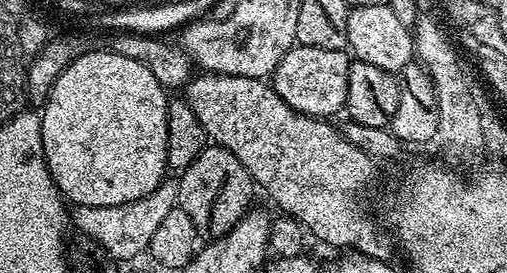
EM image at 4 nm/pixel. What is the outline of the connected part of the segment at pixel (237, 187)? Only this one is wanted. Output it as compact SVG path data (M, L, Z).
M205 146L203 153L199 153L188 169L180 172L177 184L177 205L187 213L187 217L191 217L198 236L205 241L226 235L254 206L255 184L251 173L247 173L243 161L225 147Z

